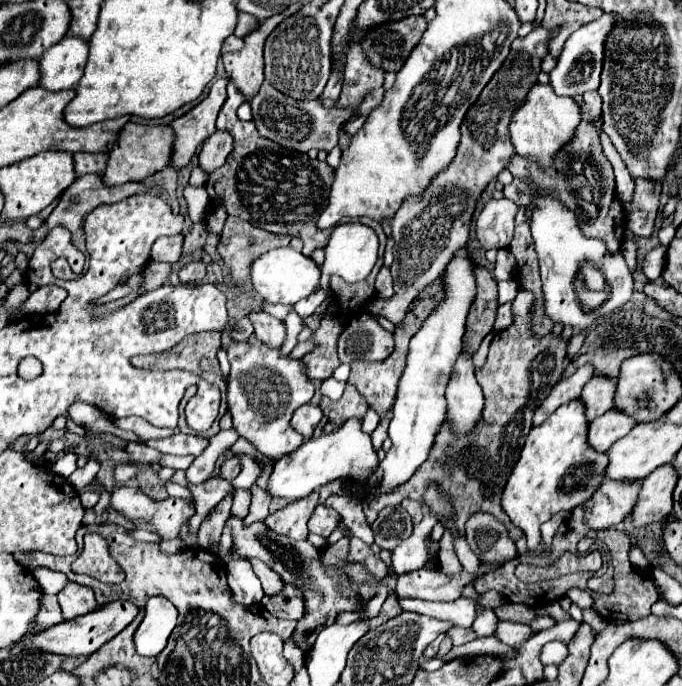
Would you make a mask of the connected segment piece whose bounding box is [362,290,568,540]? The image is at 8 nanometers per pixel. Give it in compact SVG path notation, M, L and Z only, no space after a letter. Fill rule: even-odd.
M520 290L514 298L514 322L508 330L498 332L490 344L488 360L478 370L478 384L484 390L484 414L474 430L466 436L454 436L450 428L450 418L444 418L444 426L436 434L436 442L428 460L416 470L416 474L400 486L400 490L388 496L370 494L362 506L368 520L368 526L376 520L378 512L386 506L398 506L404 498L420 502L426 482L432 478L438 482L442 492L452 496L452 504L456 510L456 526L464 536L464 522L474 512L490 512L500 522L504 522L510 530L512 540L524 538L520 528L512 526L508 516L500 508L500 494L504 484L520 458L520 450L524 440L532 428L534 410L544 402L554 384L560 380L566 364L568 364L568 340L556 334L538 336L532 334L532 302L534 294L528 290Z

